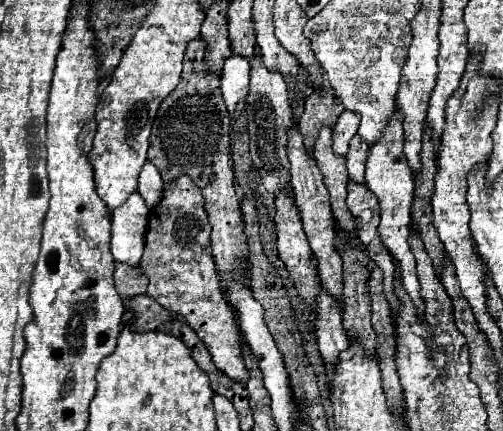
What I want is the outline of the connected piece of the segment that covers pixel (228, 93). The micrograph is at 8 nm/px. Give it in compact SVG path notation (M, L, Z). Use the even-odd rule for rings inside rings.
M232 54L224 64L224 72L222 72L222 80L220 80L222 96L224 96L232 124L234 124L234 114L236 114L238 102L242 102L248 94L248 86L250 86L248 76L250 76L250 62L242 56Z

